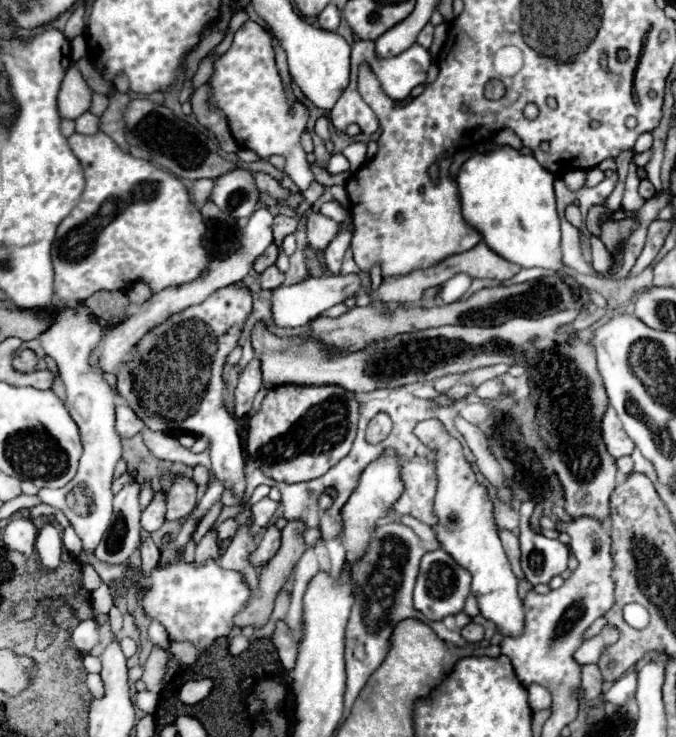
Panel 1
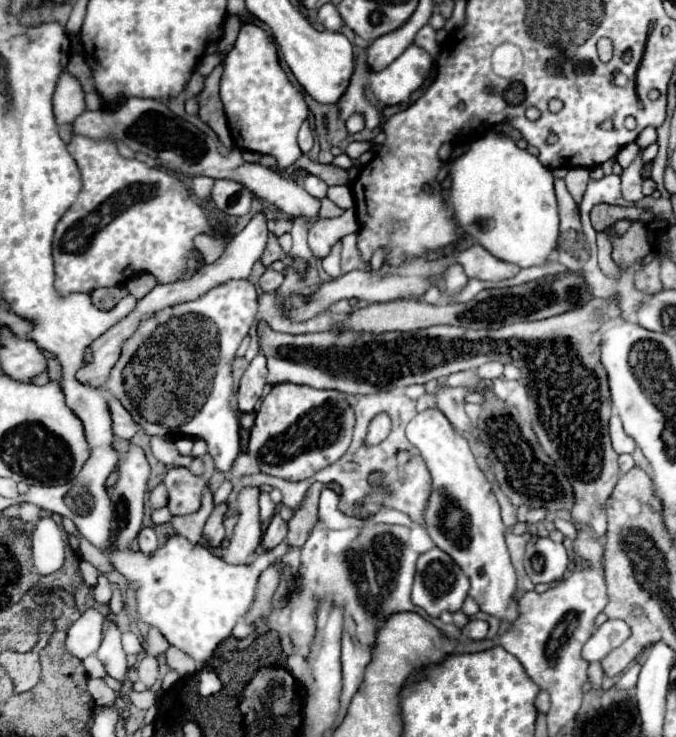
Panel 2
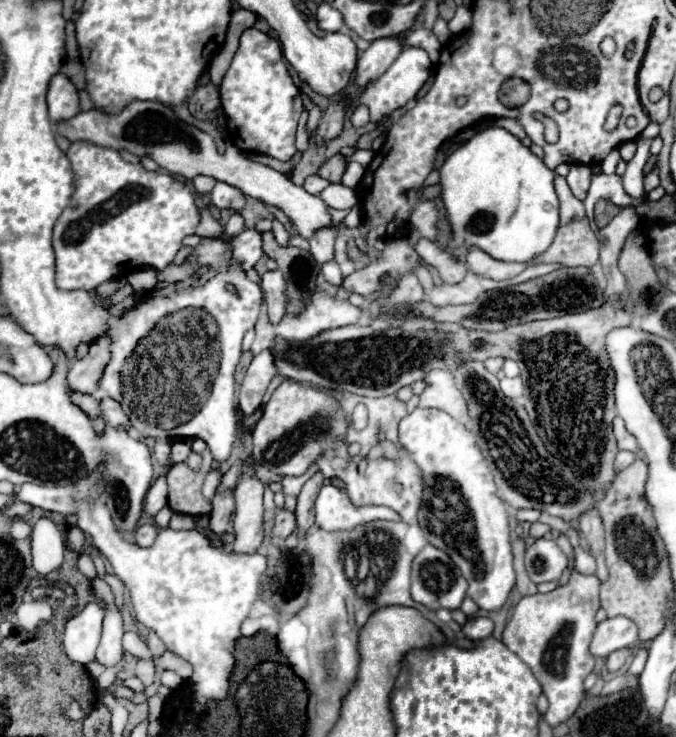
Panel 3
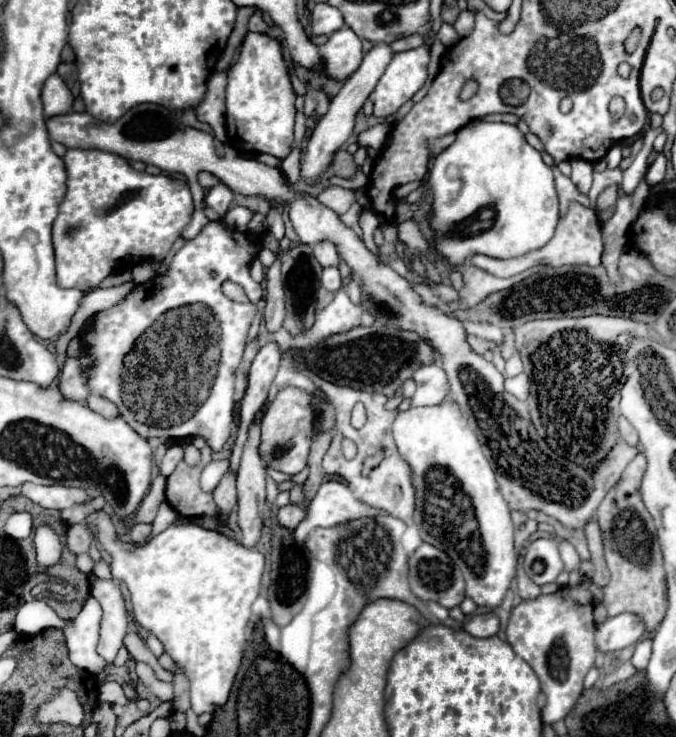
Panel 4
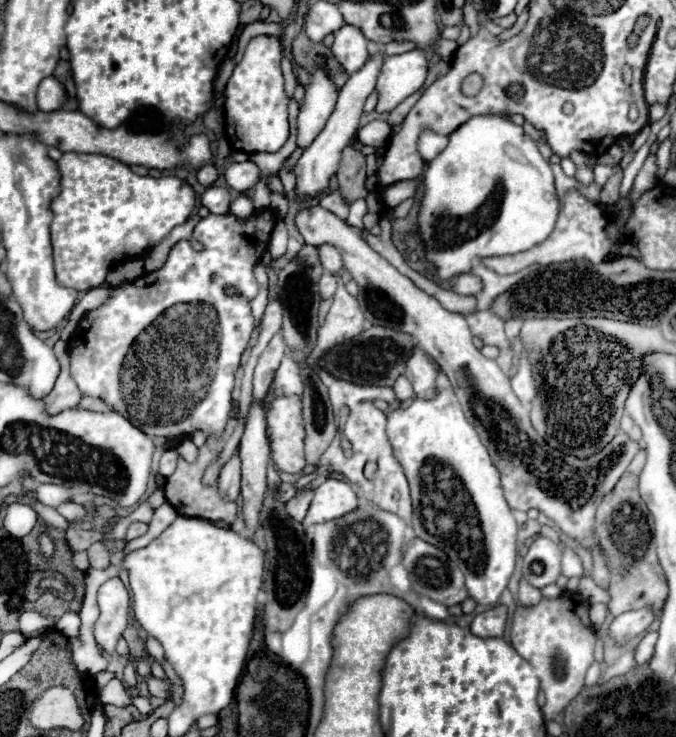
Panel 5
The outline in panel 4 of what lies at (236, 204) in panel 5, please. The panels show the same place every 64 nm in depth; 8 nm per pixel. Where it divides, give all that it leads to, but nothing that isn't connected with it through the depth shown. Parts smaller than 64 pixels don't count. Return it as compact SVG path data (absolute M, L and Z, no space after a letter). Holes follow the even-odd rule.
M240 205L232 207L224 217L224 224L230 230L238 230L240 232L247 231L249 222L251 221L251 211Z

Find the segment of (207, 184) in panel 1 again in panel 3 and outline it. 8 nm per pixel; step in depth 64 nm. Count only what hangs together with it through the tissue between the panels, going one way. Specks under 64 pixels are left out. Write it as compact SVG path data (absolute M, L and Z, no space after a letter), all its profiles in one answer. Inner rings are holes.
M196 176L194 178L194 188L200 192L200 194L210 194L210 190L214 188L214 184L216 184L216 180L214 178L210 178L210 176Z

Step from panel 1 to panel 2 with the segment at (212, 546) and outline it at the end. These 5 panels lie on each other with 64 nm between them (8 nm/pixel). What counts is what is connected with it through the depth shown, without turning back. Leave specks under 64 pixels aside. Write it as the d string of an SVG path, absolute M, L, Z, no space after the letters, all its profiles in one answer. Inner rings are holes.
M220 504L220 506L214 506L206 526L204 526L204 532L202 532L202 544L210 544L210 546L218 546L222 540L224 540L224 516L226 516L226 510L228 510L228 504Z

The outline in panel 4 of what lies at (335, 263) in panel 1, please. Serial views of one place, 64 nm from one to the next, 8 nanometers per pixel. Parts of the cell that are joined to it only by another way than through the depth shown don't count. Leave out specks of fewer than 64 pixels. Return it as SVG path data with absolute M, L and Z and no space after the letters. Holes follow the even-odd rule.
M326 268L326 270L322 272L322 278L320 278L320 282L322 282L322 286L324 286L326 290L330 290L330 292L336 292L336 290L342 286L342 278L340 278L340 272L338 272L338 268Z

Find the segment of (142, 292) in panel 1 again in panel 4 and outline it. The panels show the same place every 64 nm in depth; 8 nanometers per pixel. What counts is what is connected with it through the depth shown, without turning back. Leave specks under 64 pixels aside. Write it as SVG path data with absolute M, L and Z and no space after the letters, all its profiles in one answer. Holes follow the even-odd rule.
M142 262L132 270L132 276L134 276L134 284L142 284L144 280L150 280L154 276L154 272L146 262Z

